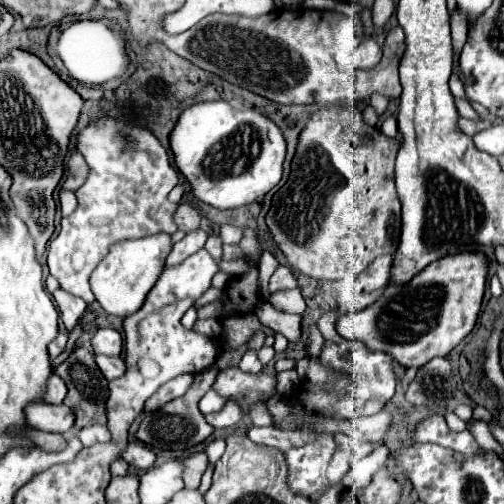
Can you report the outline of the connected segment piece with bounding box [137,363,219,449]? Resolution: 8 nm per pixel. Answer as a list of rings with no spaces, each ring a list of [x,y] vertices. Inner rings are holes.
[[[213,363],[207,371],[203,373],[197,373],[195,375],[195,381],[191,383],[191,387],[187,389],[187,393],[183,397],[177,397],[173,399],[171,403],[167,403],[163,407],[163,419],[161,419],[161,411],[157,413],[149,413],[147,417],[143,417],[141,425],[139,425],[139,431],[137,431],[137,439],[149,447],[155,447],[155,449],[189,449],[189,447],[195,447],[199,445],[201,441],[205,441],[211,433],[213,433],[213,427],[205,421],[203,413],[199,411],[197,403],[199,399],[211,389],[215,377],[219,373],[219,365]]]

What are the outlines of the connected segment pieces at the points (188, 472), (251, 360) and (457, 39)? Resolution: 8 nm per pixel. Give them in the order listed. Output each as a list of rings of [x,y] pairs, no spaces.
[[[205,451],[185,459],[185,477],[183,477],[185,479],[185,487],[187,489],[197,489],[205,469],[207,469],[207,455],[205,455]]]
[[[247,351],[245,355],[243,355],[243,359],[241,359],[241,363],[239,363],[239,369],[241,371],[245,371],[245,373],[259,373],[259,371],[263,371],[263,365],[259,363],[259,359],[257,359],[257,353],[255,351]]]
[[[455,11],[453,15],[451,15],[451,39],[453,39],[453,53],[455,55],[459,55],[461,53],[461,49],[463,49],[463,45],[465,45],[465,41],[467,41],[467,23],[465,23],[465,19],[463,19],[463,15],[459,13],[459,11]]]

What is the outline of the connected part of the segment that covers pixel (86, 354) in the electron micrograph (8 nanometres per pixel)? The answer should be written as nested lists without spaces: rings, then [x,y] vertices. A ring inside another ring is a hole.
[[[75,347],[69,357],[57,367],[57,375],[67,383],[67,401],[65,405],[69,405],[75,415],[77,415],[77,421],[75,421],[75,429],[81,429],[85,427],[87,423],[101,423],[105,425],[107,423],[107,415],[105,415],[105,401],[107,401],[107,379],[103,377],[103,373],[99,371],[97,363],[95,363],[95,355],[91,349],[87,347]]]

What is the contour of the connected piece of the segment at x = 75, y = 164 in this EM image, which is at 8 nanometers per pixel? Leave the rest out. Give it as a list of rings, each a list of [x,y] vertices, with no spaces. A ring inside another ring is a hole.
[[[71,149],[71,157],[67,163],[67,175],[63,181],[63,187],[69,191],[79,189],[79,185],[83,185],[83,181],[87,179],[87,163],[83,161],[83,155],[75,149]]]

